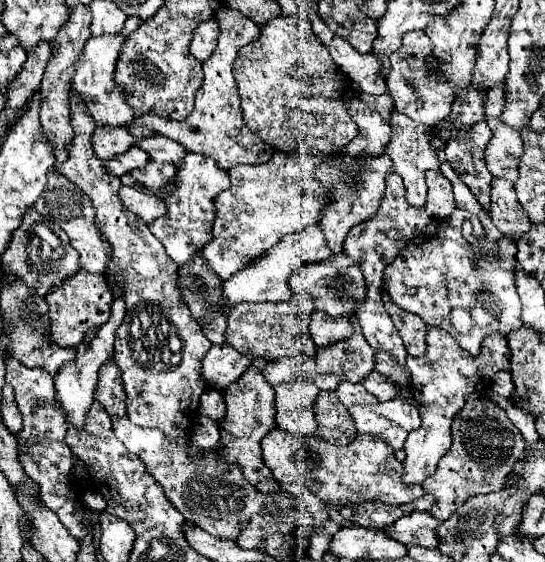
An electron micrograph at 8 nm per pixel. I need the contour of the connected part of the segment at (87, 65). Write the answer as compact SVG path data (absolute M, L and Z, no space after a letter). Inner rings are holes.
M104 34L98 38L90 38L84 46L84 52L78 60L76 66L76 74L72 78L72 90L80 90L84 94L84 100L88 104L90 116L96 120L98 126L124 126L128 122L132 122L134 112L130 110L130 106L126 106L126 102L122 102L122 90L118 90L118 86L114 86L114 62L118 58L118 50L124 46L124 34Z

